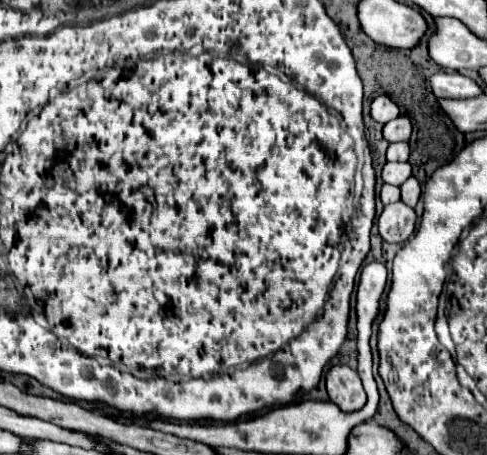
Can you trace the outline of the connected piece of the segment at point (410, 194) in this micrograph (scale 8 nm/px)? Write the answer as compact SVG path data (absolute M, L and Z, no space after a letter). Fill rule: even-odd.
M411 175L411 177L401 185L401 201L407 203L409 207L415 207L417 201L419 201L419 195L421 195L421 185L419 185L419 181Z

